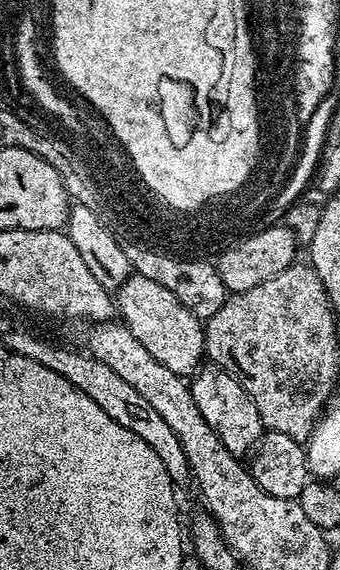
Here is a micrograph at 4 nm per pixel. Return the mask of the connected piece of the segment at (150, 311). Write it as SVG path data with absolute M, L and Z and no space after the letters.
M132 273L116 292L116 311L126 328L160 361L160 365L172 369L172 373L183 377L193 376L203 366L206 353L206 328L203 320L197 319L179 299L164 285L148 277Z

